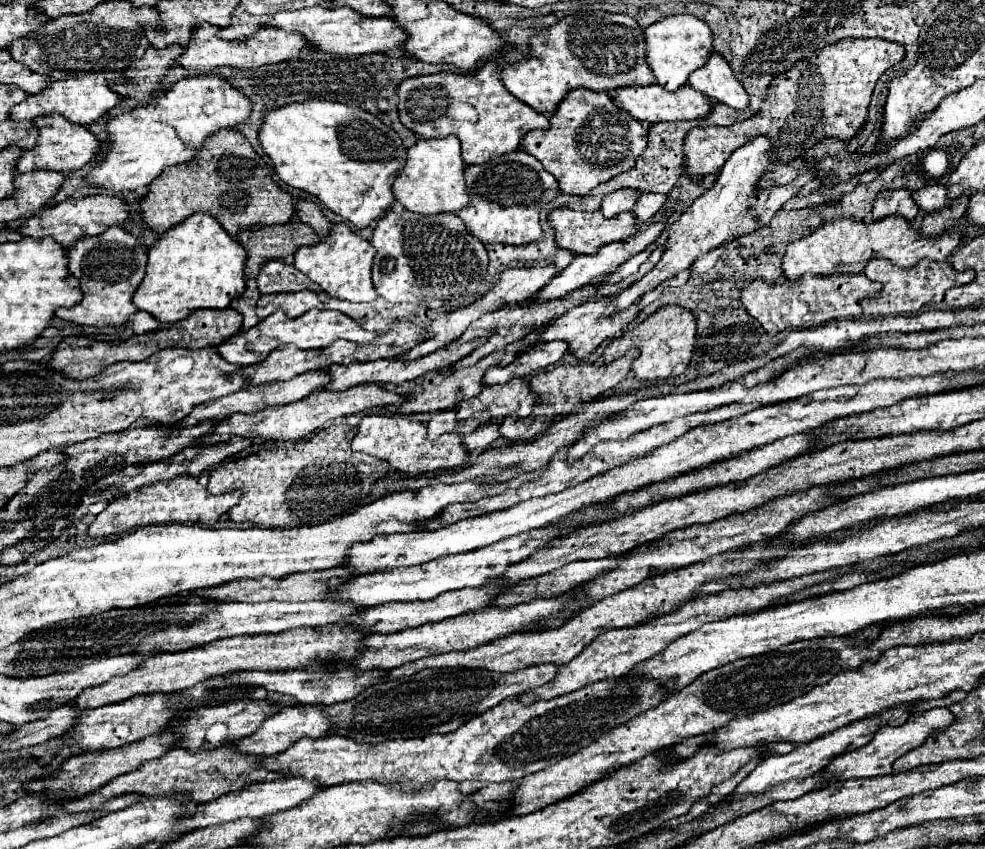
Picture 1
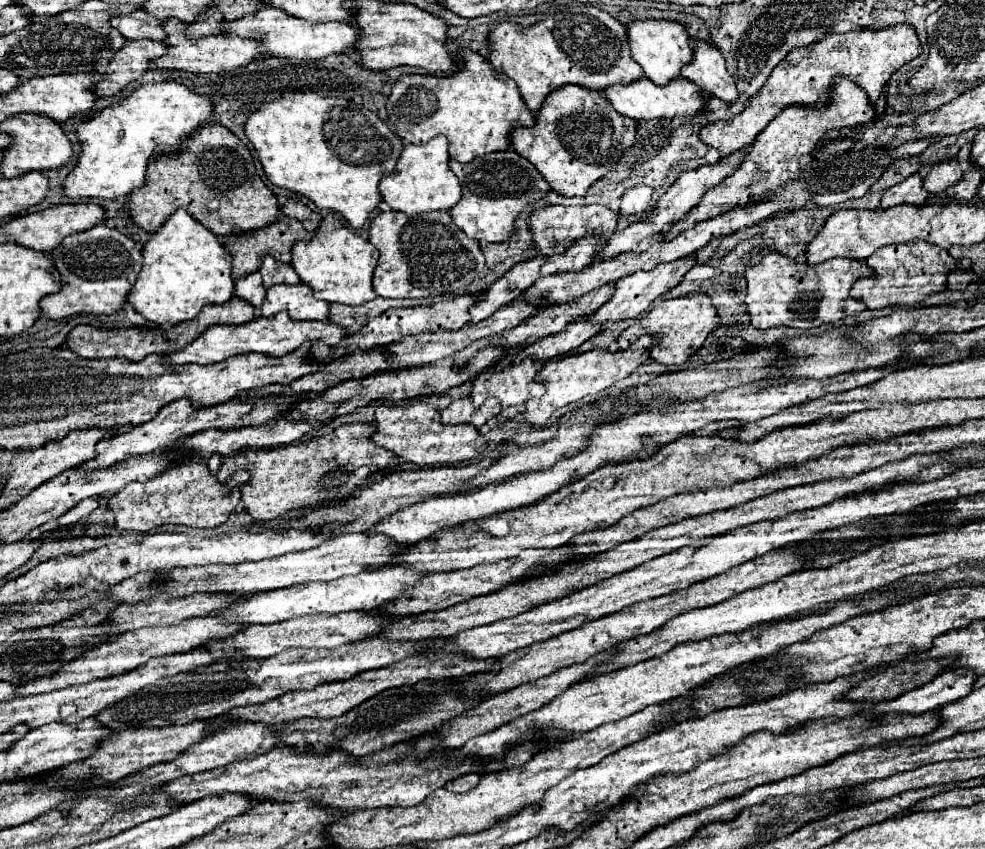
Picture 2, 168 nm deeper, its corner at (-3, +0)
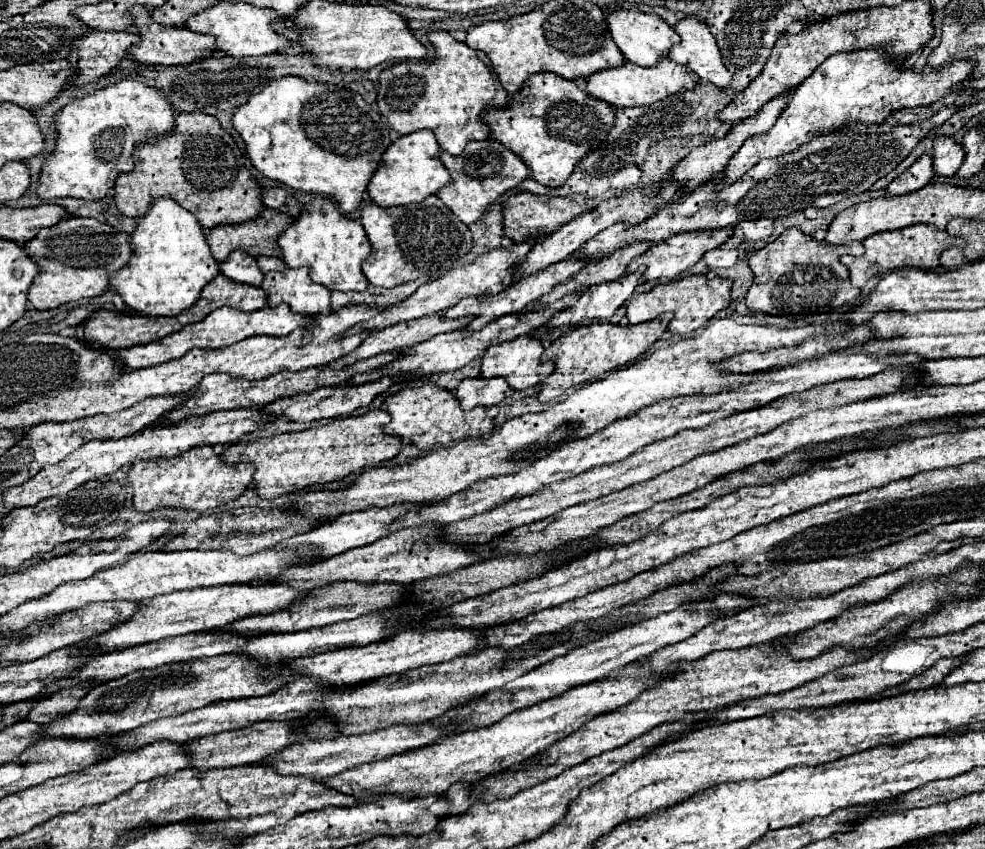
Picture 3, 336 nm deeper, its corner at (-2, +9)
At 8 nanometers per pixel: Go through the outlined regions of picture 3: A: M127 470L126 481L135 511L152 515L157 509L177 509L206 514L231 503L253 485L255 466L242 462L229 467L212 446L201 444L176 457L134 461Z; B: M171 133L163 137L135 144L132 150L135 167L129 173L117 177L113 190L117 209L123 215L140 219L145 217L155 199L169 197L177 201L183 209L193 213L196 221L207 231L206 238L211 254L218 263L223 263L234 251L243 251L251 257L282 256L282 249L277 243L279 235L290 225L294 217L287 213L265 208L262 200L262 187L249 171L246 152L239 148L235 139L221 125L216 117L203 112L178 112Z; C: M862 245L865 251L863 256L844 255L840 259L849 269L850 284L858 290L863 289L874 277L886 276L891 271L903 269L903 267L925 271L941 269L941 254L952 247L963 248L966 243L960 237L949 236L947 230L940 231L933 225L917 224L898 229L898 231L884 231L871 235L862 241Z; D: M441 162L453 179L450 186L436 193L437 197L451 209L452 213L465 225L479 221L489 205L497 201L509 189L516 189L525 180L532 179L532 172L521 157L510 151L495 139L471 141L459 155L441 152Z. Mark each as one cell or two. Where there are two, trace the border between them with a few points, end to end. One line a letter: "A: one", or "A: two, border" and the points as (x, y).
A: one
B: two, border (266, 208), (248, 220), (231, 224), (218, 224), (207, 231)
C: one
D: one

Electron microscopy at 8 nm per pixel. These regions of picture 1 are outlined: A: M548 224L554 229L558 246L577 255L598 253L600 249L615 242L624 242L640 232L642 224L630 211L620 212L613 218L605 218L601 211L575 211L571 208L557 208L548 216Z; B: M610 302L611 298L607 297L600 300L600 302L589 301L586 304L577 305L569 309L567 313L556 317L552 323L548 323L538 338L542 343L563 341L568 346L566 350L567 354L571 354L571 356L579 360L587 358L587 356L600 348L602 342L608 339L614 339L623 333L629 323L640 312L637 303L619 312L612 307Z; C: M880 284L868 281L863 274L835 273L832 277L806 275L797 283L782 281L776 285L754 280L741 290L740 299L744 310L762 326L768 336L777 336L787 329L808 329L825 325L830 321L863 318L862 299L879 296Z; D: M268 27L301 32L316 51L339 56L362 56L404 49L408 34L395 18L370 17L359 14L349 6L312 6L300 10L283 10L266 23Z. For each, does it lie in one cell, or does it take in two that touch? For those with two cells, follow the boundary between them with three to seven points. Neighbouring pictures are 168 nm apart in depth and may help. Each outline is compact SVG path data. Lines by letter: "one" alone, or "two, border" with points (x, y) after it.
A: one
B: one
C: one
D: one

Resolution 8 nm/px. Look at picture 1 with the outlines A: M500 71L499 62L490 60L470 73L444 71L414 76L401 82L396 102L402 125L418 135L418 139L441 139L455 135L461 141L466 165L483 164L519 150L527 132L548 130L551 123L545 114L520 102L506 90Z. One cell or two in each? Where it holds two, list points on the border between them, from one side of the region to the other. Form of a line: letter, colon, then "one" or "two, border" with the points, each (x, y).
A: one

